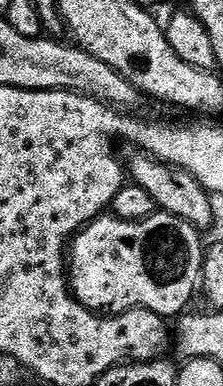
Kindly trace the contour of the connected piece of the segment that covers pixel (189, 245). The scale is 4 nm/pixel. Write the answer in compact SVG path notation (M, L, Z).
M110 212L104 213L79 231L69 247L71 293L85 308L104 315L126 310L151 310L162 318L174 319L190 307L187 305L201 282L205 243L199 238L202 238L200 231L176 215L157 212L145 220L130 222Z

